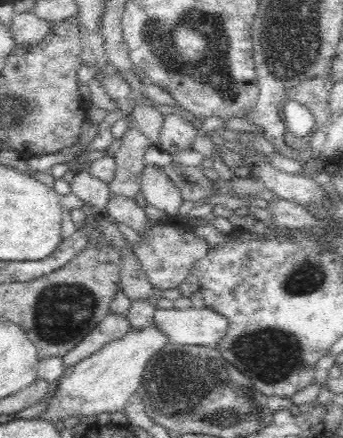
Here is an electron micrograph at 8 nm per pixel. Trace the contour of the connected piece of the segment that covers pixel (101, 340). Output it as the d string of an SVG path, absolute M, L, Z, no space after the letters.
M110 313L84 339L78 342L62 358L65 368L72 367L93 353L100 351L107 343L122 339L130 331L130 324L125 315Z

